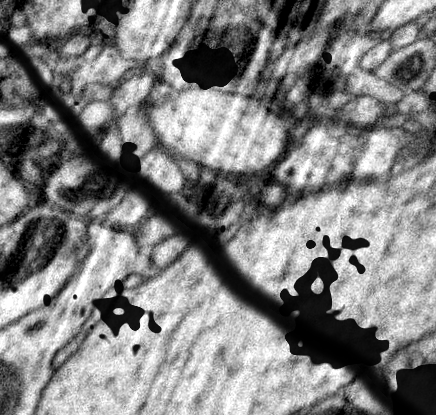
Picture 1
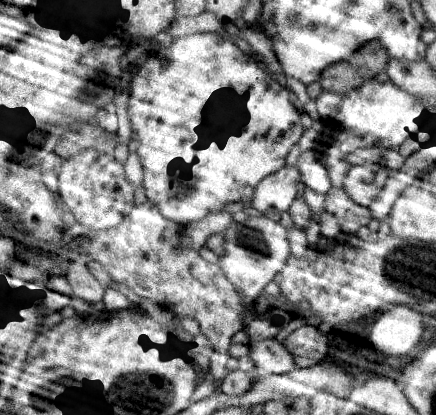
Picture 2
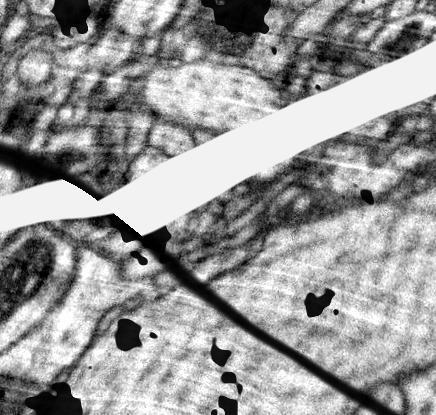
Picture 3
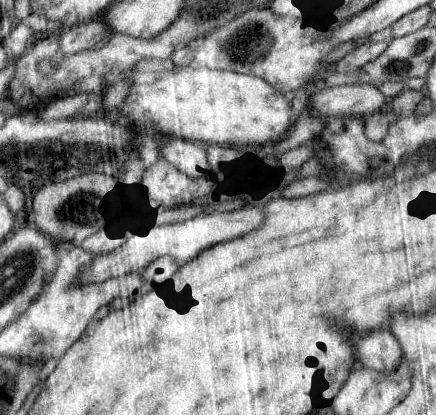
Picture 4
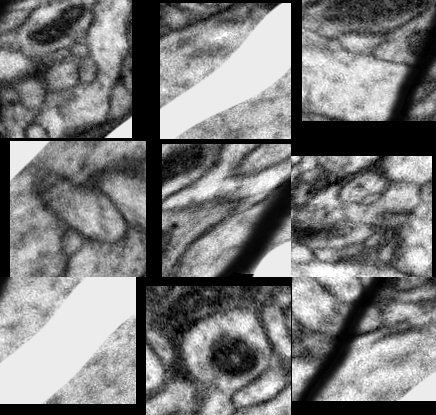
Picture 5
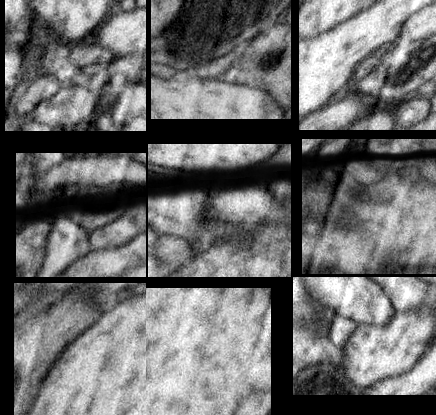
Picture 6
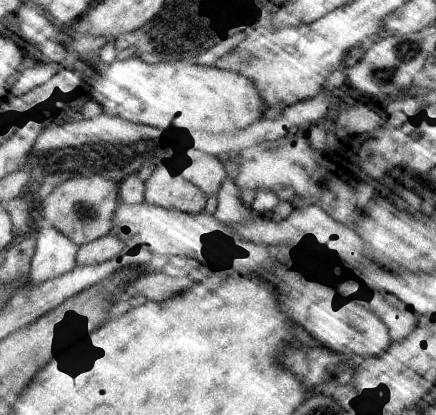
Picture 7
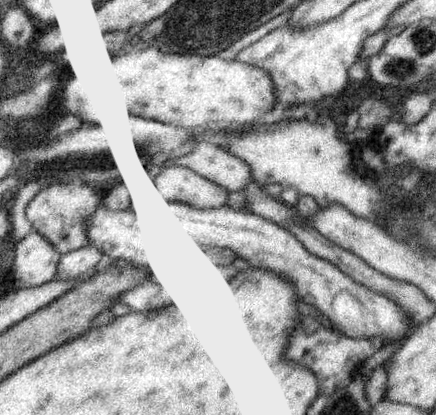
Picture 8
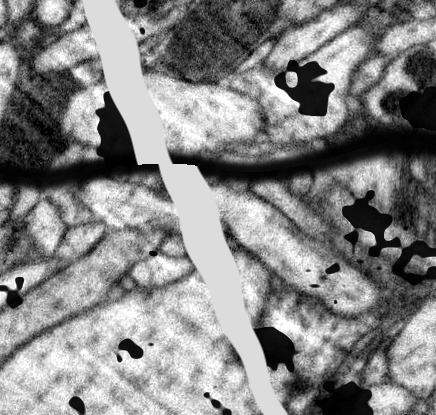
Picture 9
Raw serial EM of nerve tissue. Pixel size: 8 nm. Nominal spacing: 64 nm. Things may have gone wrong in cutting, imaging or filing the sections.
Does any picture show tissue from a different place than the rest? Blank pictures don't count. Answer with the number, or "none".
2

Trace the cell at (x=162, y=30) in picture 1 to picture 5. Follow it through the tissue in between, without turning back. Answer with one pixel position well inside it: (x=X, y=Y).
(x=417, y=163)

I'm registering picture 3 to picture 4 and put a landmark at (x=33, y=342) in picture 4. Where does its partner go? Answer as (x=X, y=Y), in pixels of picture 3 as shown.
(x=46, y=352)

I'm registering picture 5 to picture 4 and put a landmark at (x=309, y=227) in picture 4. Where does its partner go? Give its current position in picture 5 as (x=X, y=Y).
(x=424, y=325)

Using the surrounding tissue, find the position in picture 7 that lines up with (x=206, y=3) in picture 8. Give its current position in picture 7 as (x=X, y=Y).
(x=186, y=11)

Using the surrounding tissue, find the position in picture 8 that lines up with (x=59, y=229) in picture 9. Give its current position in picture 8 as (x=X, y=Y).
(x=53, y=260)

